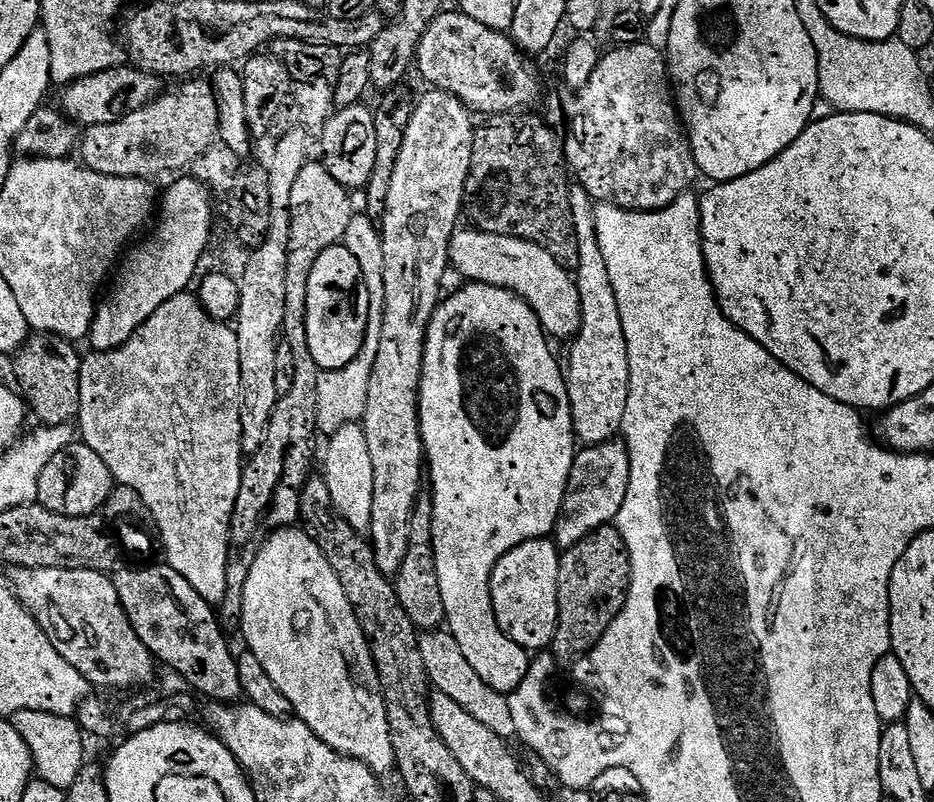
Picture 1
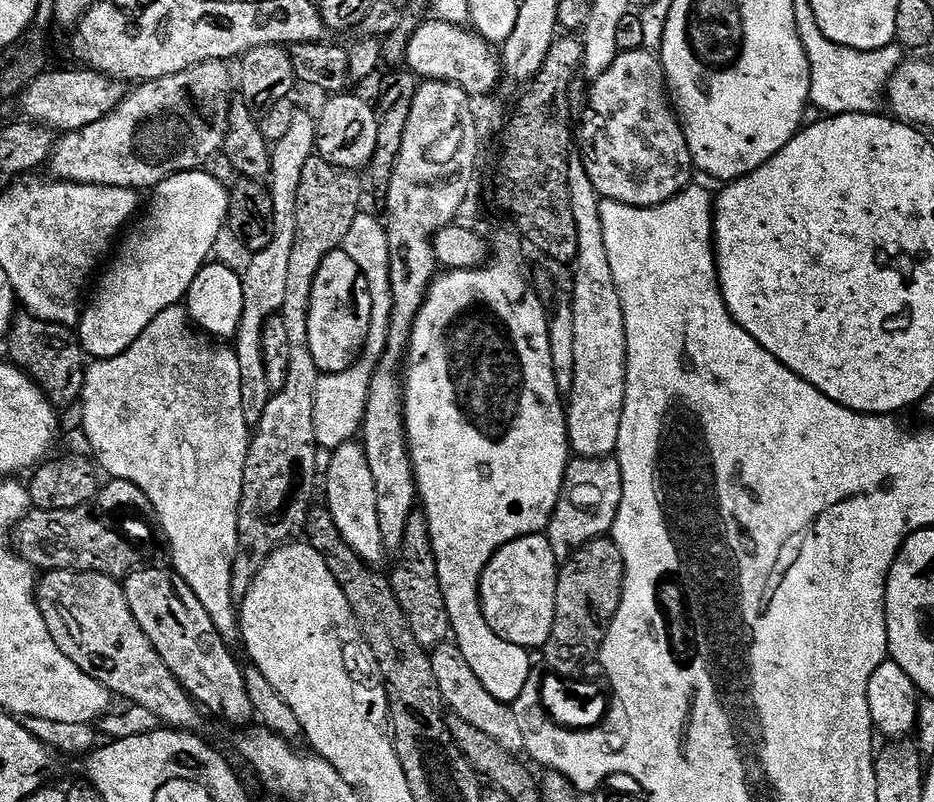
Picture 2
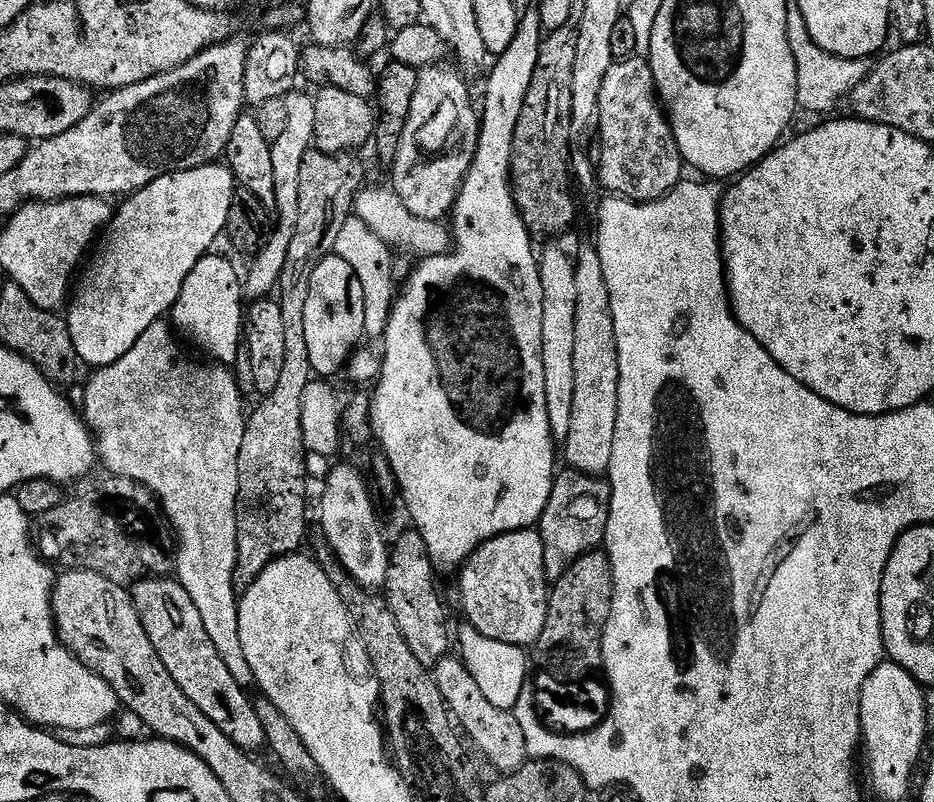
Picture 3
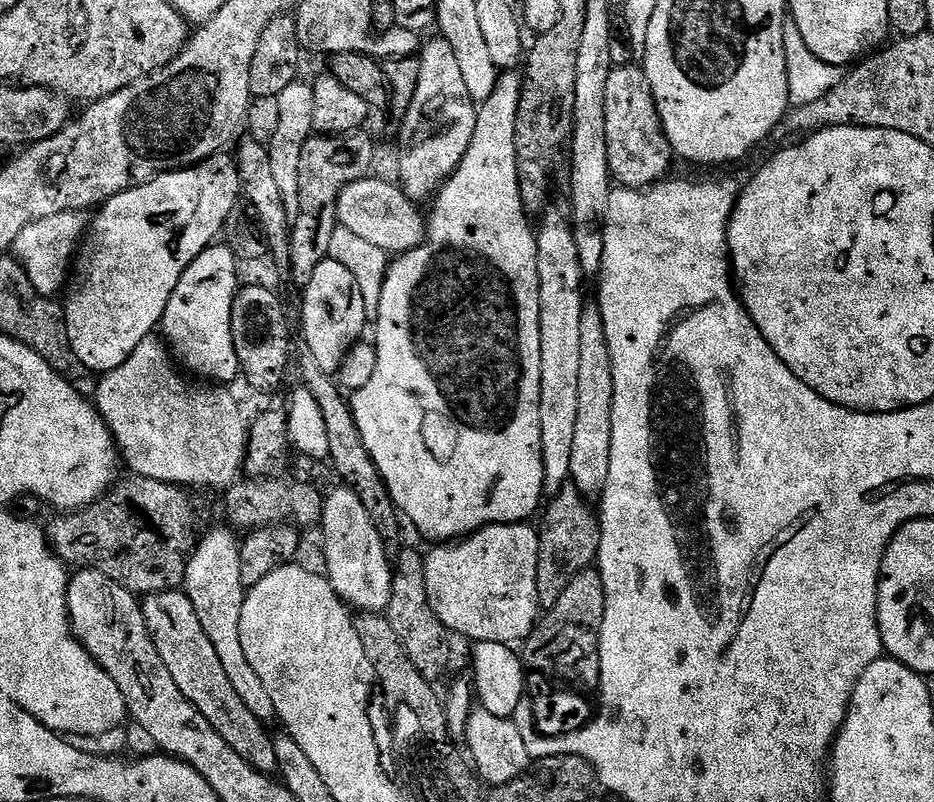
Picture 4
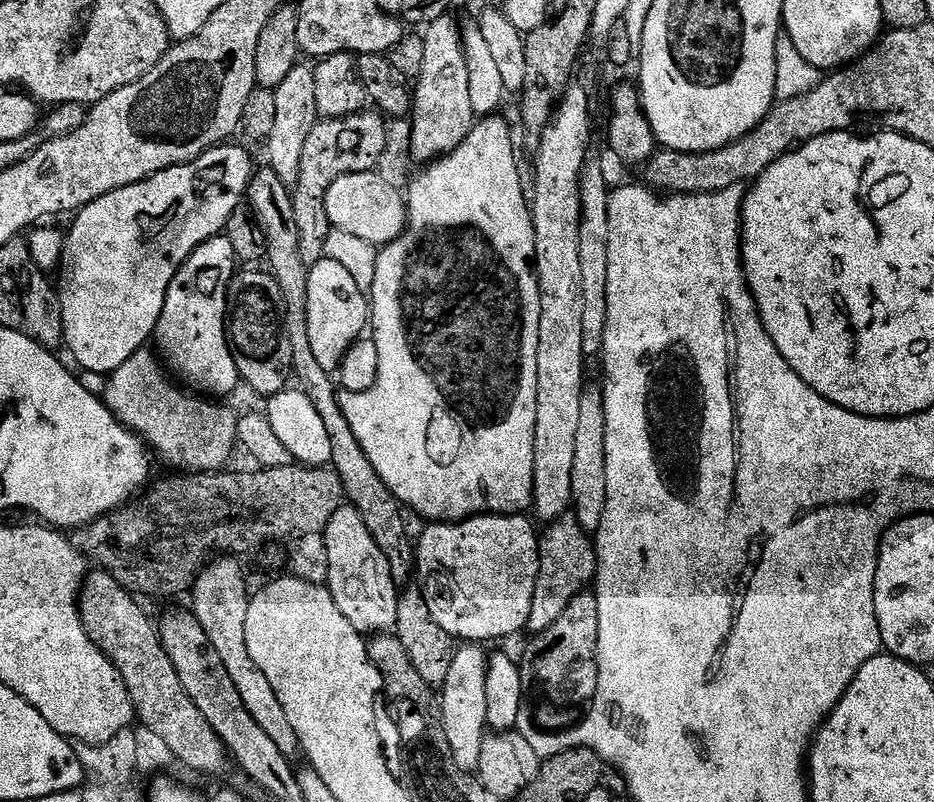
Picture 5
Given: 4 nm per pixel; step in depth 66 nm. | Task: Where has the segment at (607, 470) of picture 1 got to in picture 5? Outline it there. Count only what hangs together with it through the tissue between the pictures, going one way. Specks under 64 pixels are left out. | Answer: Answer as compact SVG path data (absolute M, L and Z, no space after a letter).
M574 514L559 516L543 529L540 536L540 569L534 586L534 603L530 605L527 631L535 634L550 630L574 602L579 592L585 591L596 578L596 546L593 537L580 525Z

